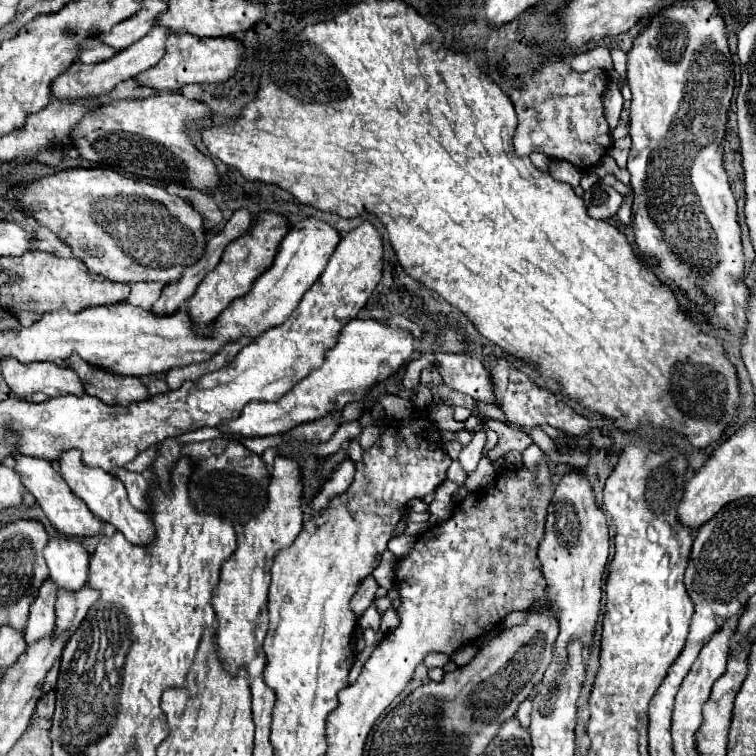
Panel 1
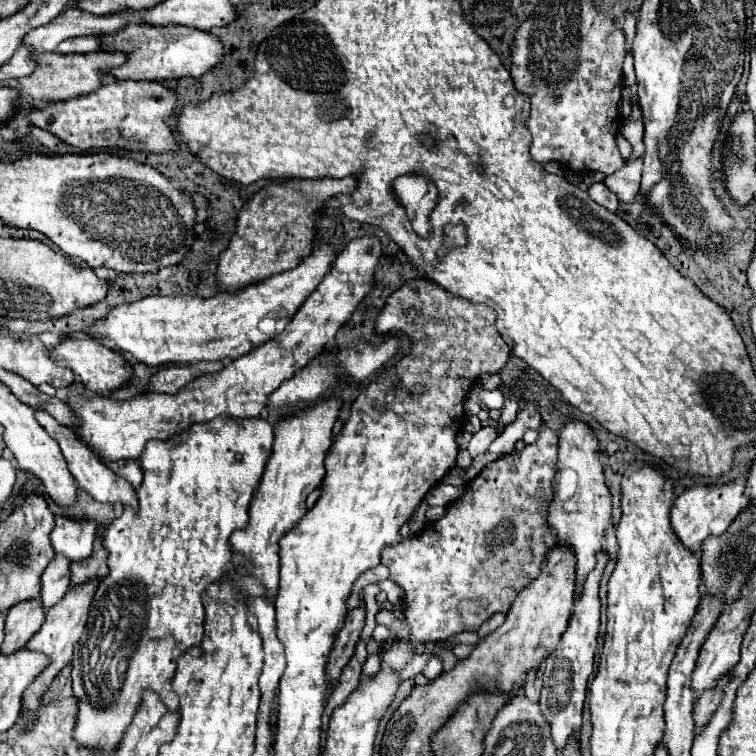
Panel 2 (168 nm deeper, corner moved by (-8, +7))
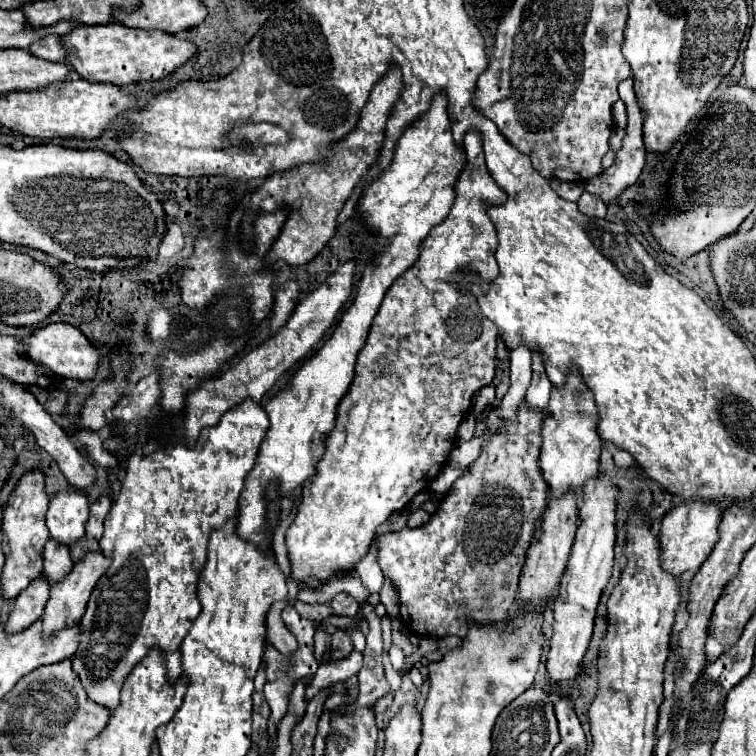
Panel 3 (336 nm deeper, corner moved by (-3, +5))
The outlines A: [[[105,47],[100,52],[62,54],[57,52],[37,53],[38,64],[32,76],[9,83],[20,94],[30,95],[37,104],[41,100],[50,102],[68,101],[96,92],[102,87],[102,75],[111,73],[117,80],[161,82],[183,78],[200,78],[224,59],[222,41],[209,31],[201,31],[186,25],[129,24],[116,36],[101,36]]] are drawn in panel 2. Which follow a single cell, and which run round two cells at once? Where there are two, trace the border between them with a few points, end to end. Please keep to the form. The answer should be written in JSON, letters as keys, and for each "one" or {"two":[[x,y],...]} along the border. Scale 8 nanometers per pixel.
{"A":{"two":[[103,50],[122,50],[126,54],[124,62],[109,72]]}}

